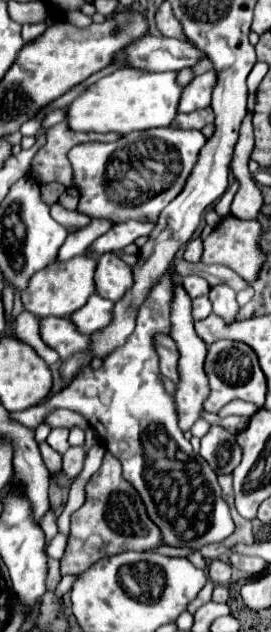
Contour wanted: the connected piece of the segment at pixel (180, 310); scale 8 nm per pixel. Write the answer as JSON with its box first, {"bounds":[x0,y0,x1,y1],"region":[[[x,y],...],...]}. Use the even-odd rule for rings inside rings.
{"bounds":[169,282,209,432],"region":[[[175,282],[173,288],[173,302],[171,302],[171,332],[169,336],[175,340],[177,350],[179,350],[179,362],[177,362],[177,372],[179,372],[179,382],[177,382],[177,392],[175,392],[175,404],[179,410],[179,428],[183,432],[187,432],[193,422],[199,418],[201,410],[203,410],[203,402],[205,396],[209,392],[209,380],[205,376],[203,370],[203,362],[205,362],[205,342],[195,334],[193,330],[193,316],[191,316],[191,298],[185,292],[185,288],[181,286],[181,282]]]}

